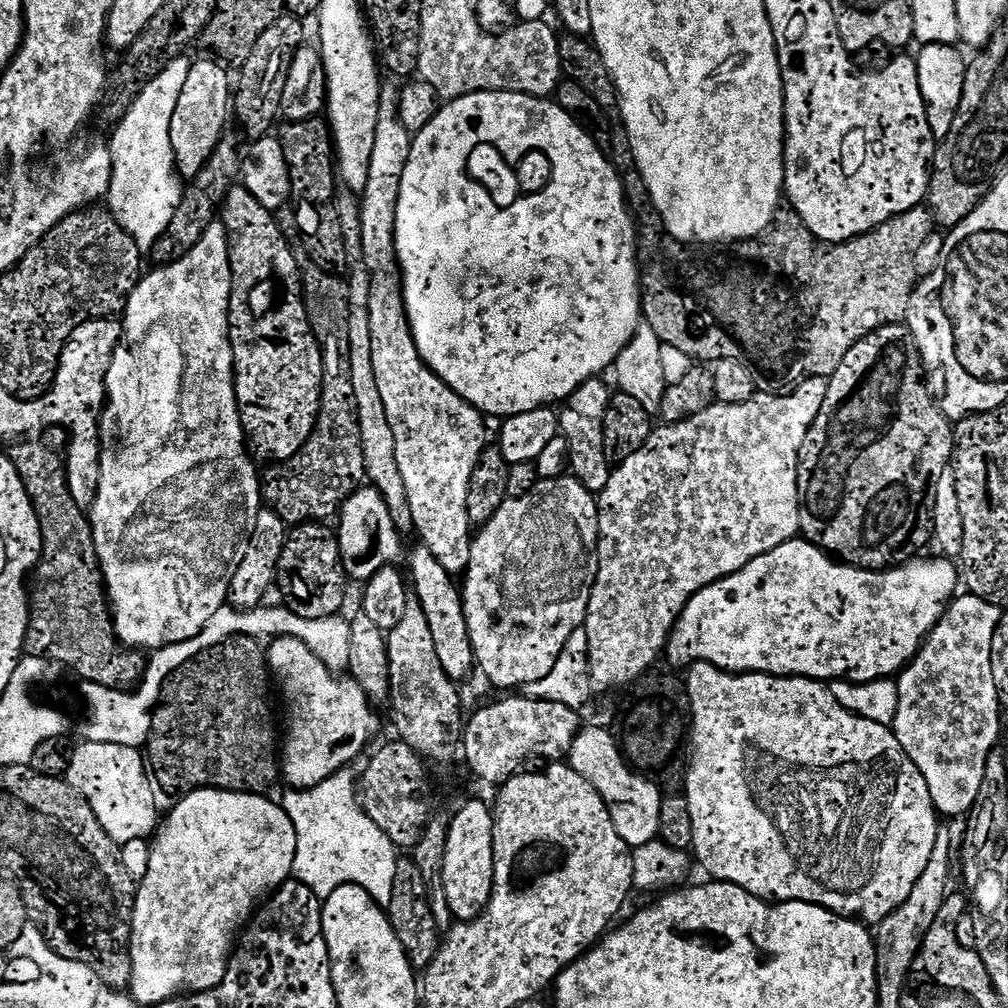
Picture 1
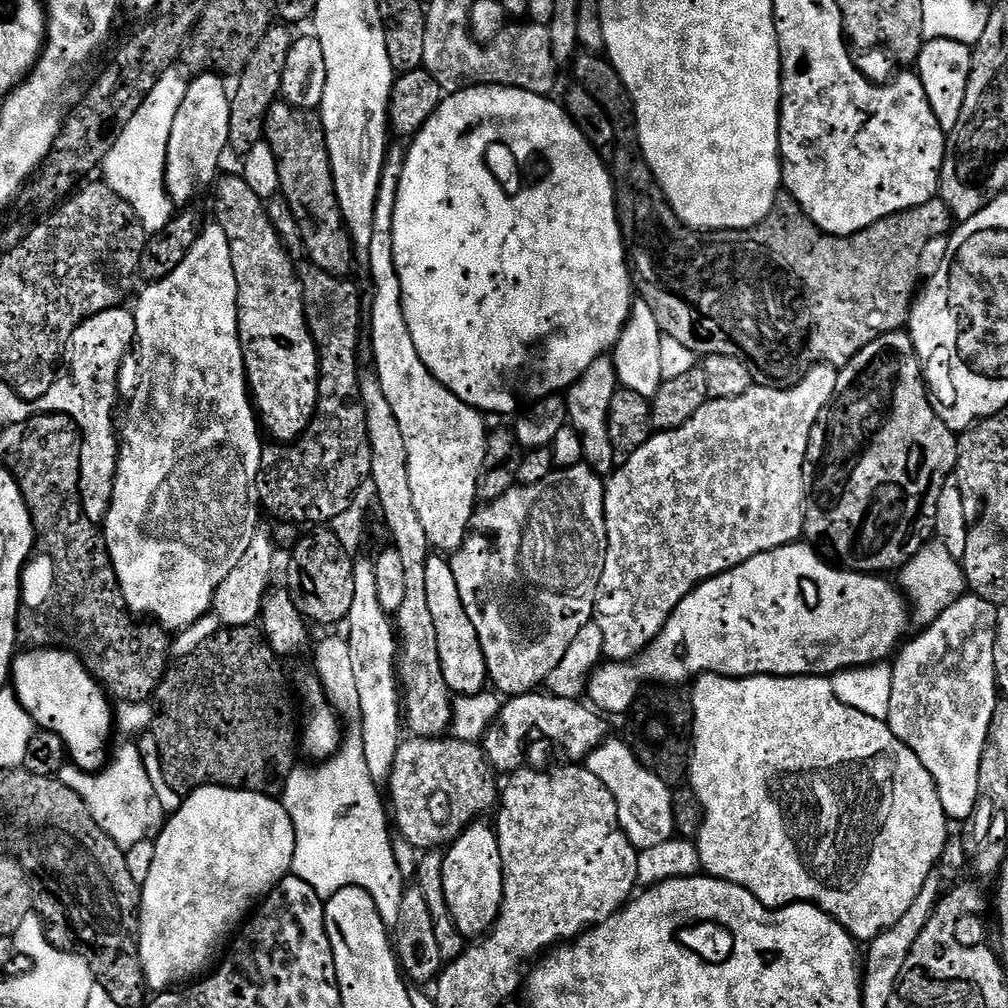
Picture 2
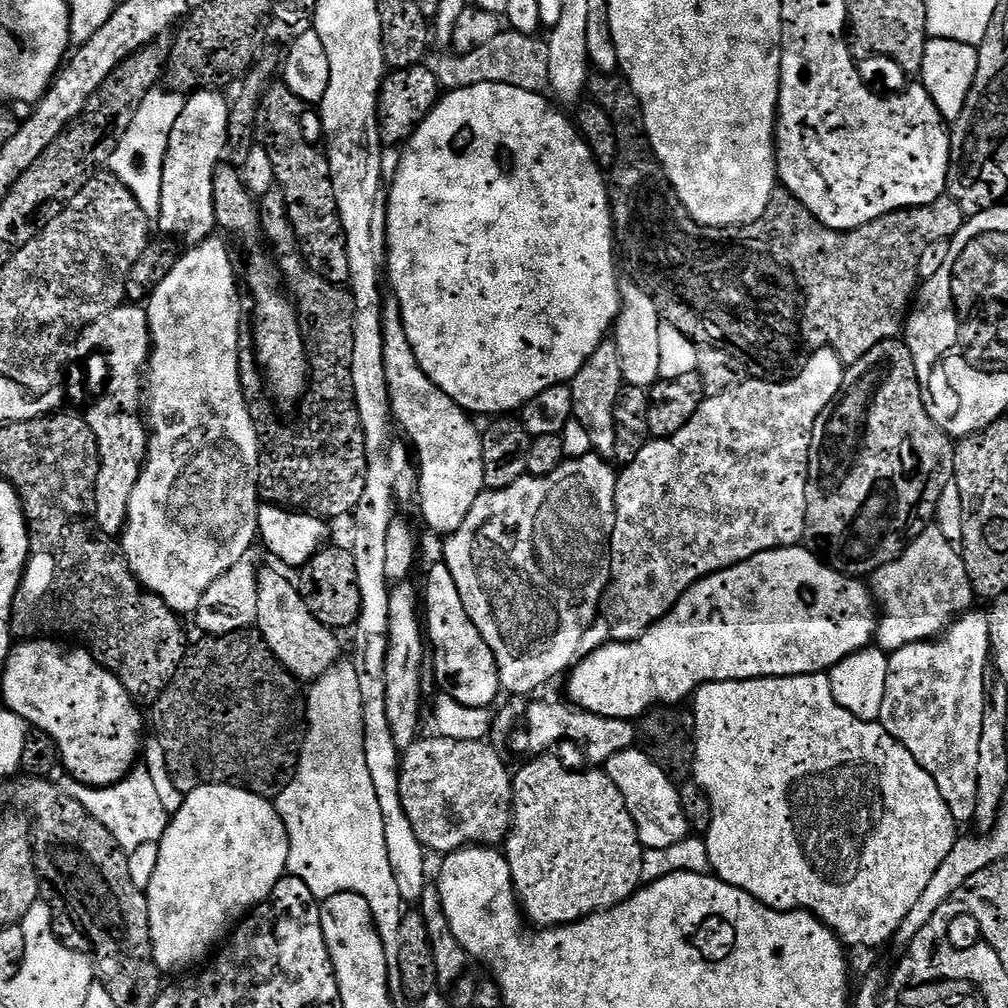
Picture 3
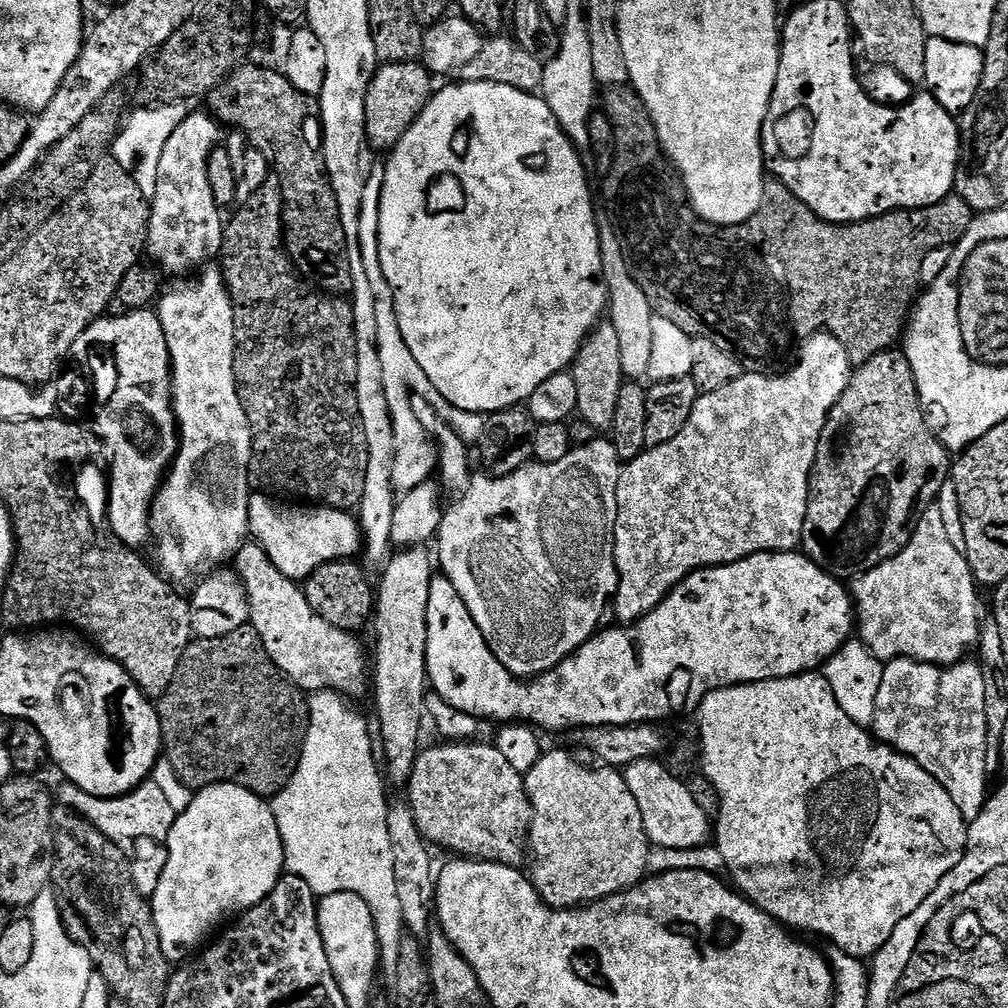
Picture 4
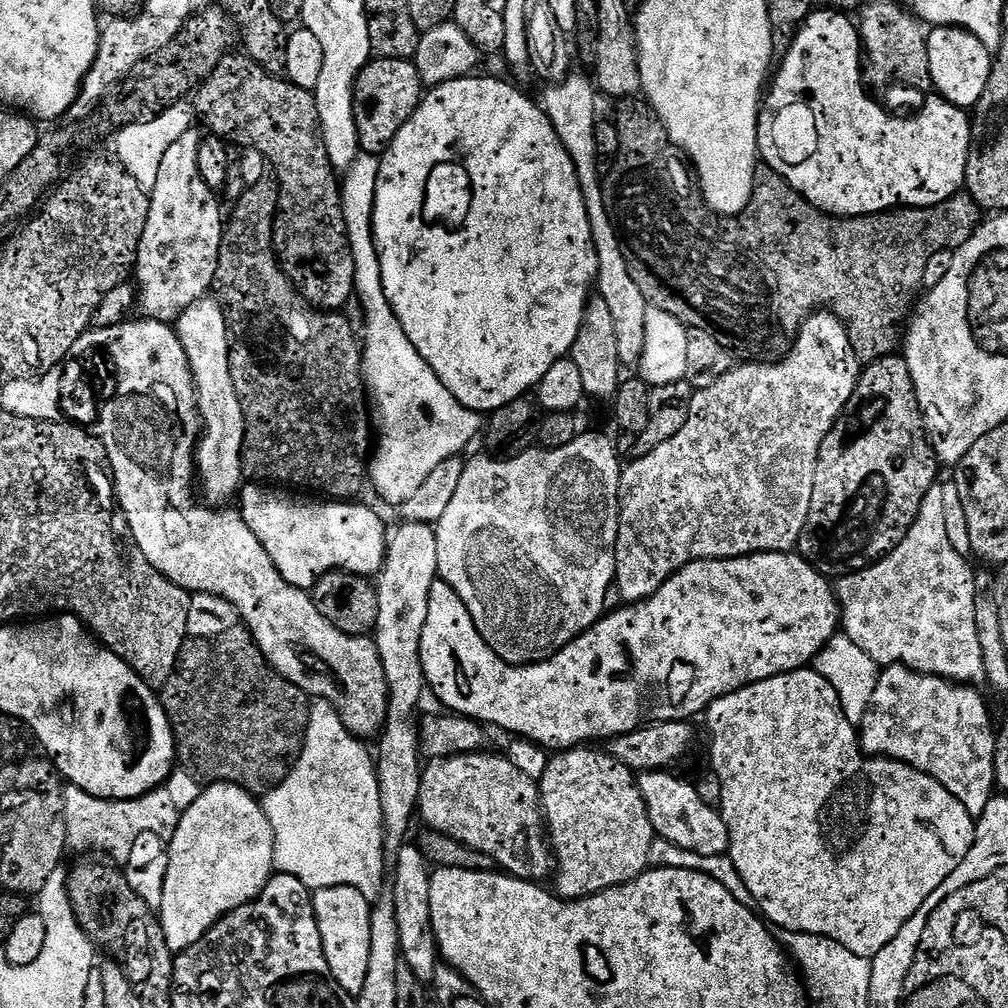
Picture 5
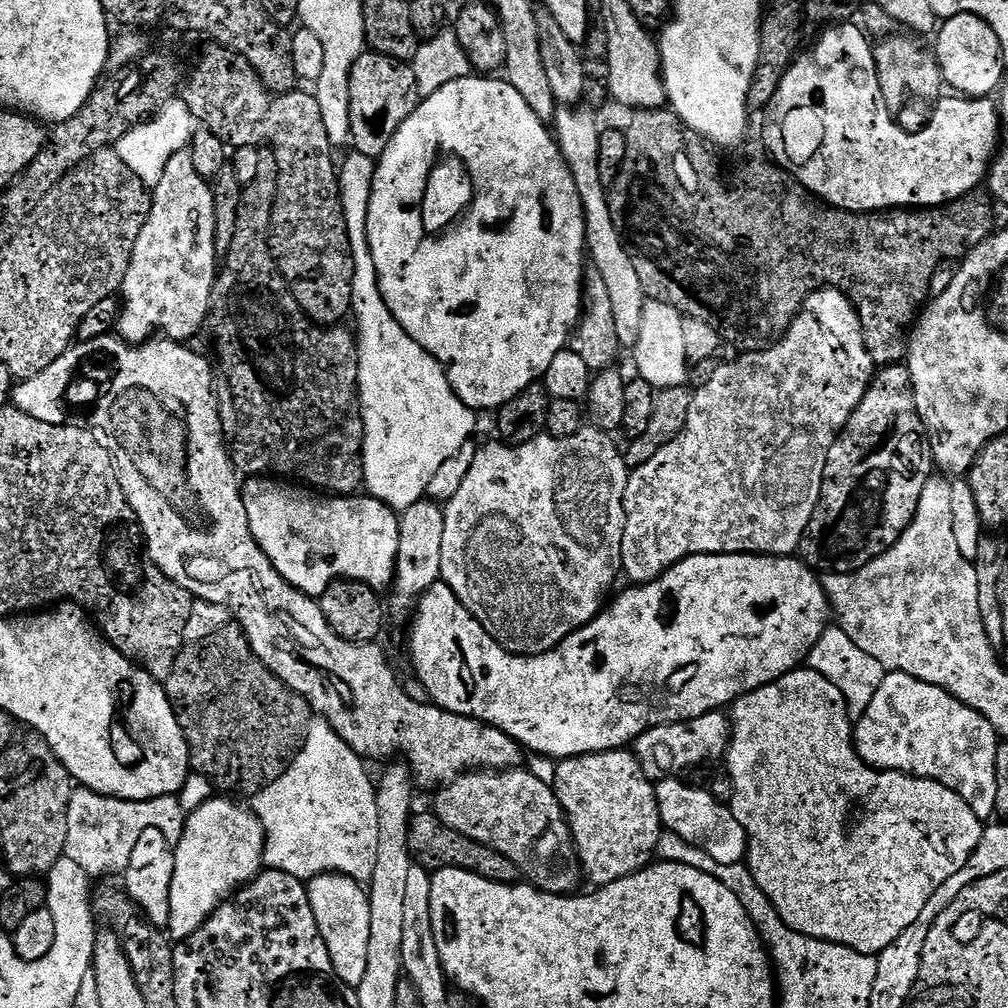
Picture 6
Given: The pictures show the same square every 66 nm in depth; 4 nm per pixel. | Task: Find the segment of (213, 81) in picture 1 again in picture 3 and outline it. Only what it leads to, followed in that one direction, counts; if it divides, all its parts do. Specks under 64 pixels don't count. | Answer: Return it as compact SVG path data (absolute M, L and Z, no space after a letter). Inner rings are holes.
M219 91L193 92L185 99L182 114L178 114L178 122L174 122L174 130L170 130L162 170L162 206L158 223L165 237L184 236L188 246L201 244L217 231L212 183L214 170L225 159L228 105L229 101Z

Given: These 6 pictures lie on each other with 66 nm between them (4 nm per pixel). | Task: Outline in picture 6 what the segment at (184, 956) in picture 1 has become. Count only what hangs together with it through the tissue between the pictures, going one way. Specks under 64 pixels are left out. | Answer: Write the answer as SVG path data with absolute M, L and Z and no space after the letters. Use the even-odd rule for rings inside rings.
M213 798L187 813L182 838L174 846L174 882L170 882L170 922L167 931L173 941L190 938L237 888L260 875L264 864L264 827L251 807L244 808L232 798Z

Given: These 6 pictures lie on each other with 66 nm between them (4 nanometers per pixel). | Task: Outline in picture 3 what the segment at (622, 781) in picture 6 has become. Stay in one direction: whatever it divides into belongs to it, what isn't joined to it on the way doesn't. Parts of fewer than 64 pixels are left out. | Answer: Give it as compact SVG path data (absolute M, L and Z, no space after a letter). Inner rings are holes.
M540 754L537 760L532 760L519 773L512 777L512 823L508 830L506 843L502 851L508 857L509 872L512 875L512 887L516 894L516 899L522 909L523 915L536 923L537 929L559 928L562 924L572 924L575 920L584 920L595 912L605 912L607 908L613 908L615 904L621 904L623 900L629 900L635 894L637 888L641 887L642 881L642 858L645 849L642 847L640 839L636 836L636 825L632 822L632 817L628 814L628 807L624 804L622 794L618 794L618 786L610 782L607 771L588 770L592 772L571 772L564 768L564 764L556 754Z

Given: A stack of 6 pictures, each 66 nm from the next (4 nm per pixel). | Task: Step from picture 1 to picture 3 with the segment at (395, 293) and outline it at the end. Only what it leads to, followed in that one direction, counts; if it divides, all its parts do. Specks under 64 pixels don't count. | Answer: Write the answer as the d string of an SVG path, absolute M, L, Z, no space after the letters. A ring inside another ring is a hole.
M399 322L384 325L384 370L388 383L388 402L391 415L404 427L412 448L416 451L416 464L420 467L420 481L416 484L416 492L420 495L420 516L424 524L432 532L441 532L447 538L466 522L466 514L470 514L470 506L479 498L484 487L484 463L482 462L481 429L472 425L473 417L454 403L448 395L418 366L414 350L404 333L404 325Z

